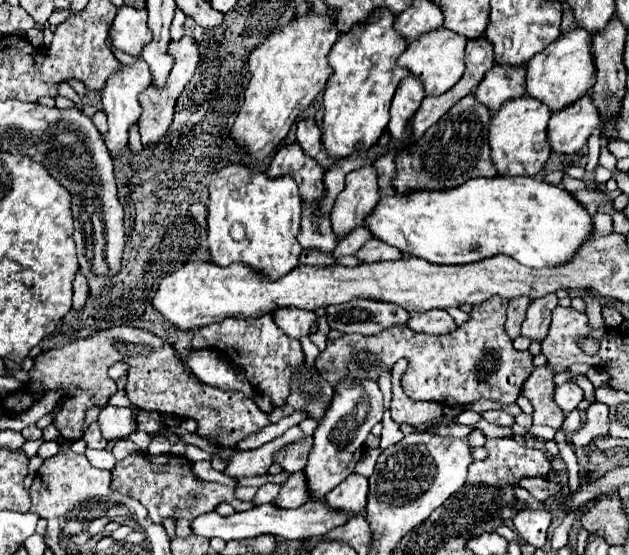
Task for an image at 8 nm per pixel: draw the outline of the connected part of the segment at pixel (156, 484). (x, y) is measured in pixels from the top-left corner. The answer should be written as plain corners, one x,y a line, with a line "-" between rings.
128,456
122,462
116,464
112,470
112,490
122,492
126,496
136,498
150,514
154,522
162,522
164,518
188,518
194,520
198,514
212,512
220,502
228,502
236,512
250,510
254,504
240,502
234,498
234,488
212,484
212,482
200,482
194,472
192,464
182,456
156,456
156,462
146,456

